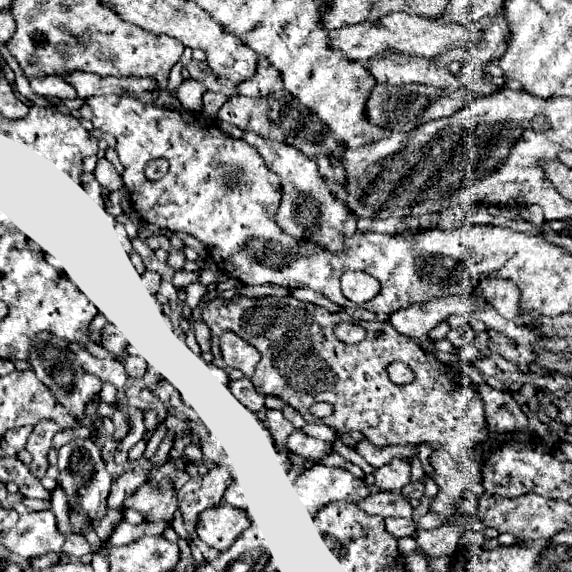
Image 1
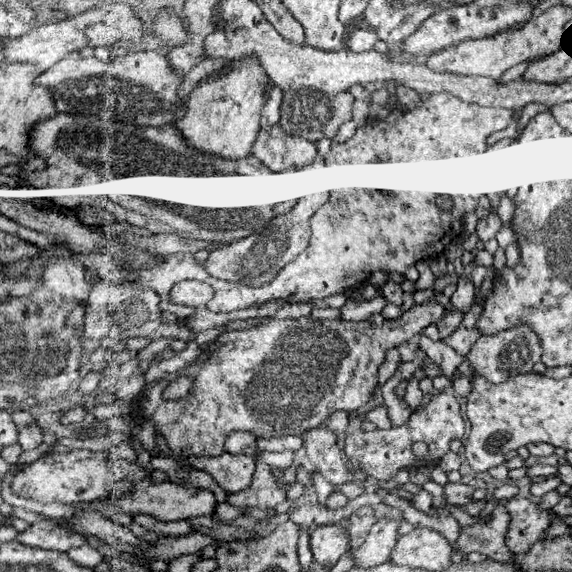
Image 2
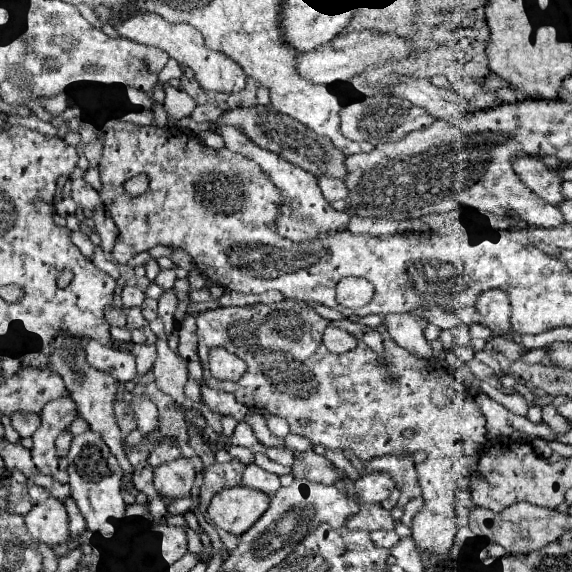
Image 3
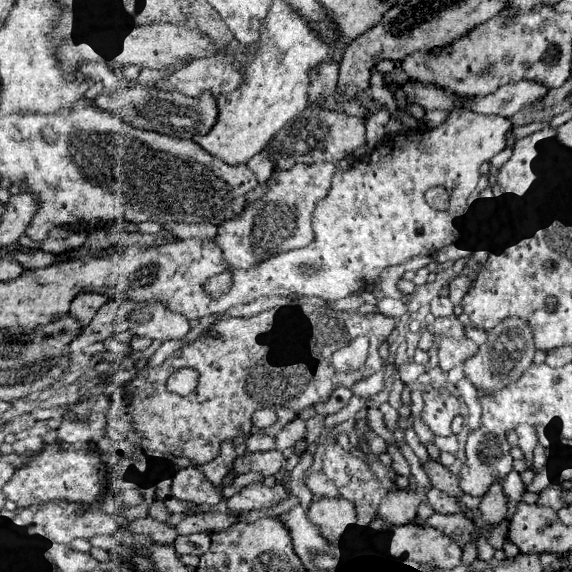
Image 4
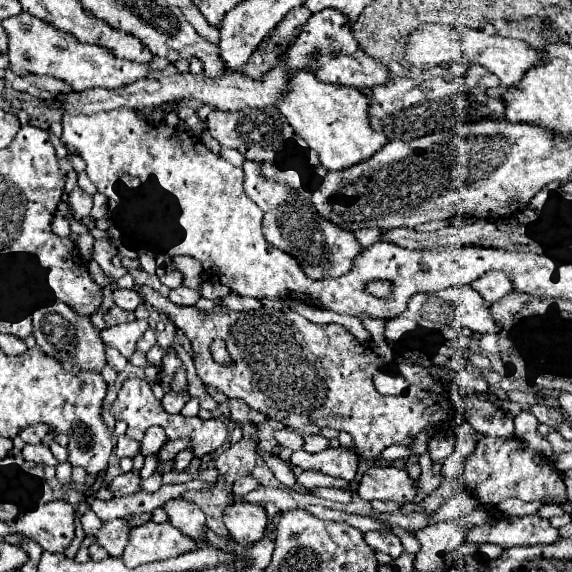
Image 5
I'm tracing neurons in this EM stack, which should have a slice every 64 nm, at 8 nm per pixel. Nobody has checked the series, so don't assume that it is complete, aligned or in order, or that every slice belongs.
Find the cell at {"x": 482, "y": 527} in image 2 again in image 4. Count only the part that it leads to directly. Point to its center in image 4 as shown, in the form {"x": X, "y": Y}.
{"x": 461, "y": 529}

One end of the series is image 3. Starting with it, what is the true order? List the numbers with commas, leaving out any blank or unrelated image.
3, 1, 4, 5, 2

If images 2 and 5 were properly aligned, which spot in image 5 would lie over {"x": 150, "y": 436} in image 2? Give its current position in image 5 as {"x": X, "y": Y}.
{"x": 422, "y": 427}

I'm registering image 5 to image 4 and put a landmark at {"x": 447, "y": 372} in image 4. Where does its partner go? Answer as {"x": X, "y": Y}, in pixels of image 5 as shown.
{"x": 127, "y": 369}

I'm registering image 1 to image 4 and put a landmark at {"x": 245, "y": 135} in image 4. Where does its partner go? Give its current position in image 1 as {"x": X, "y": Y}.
{"x": 343, "y": 122}

